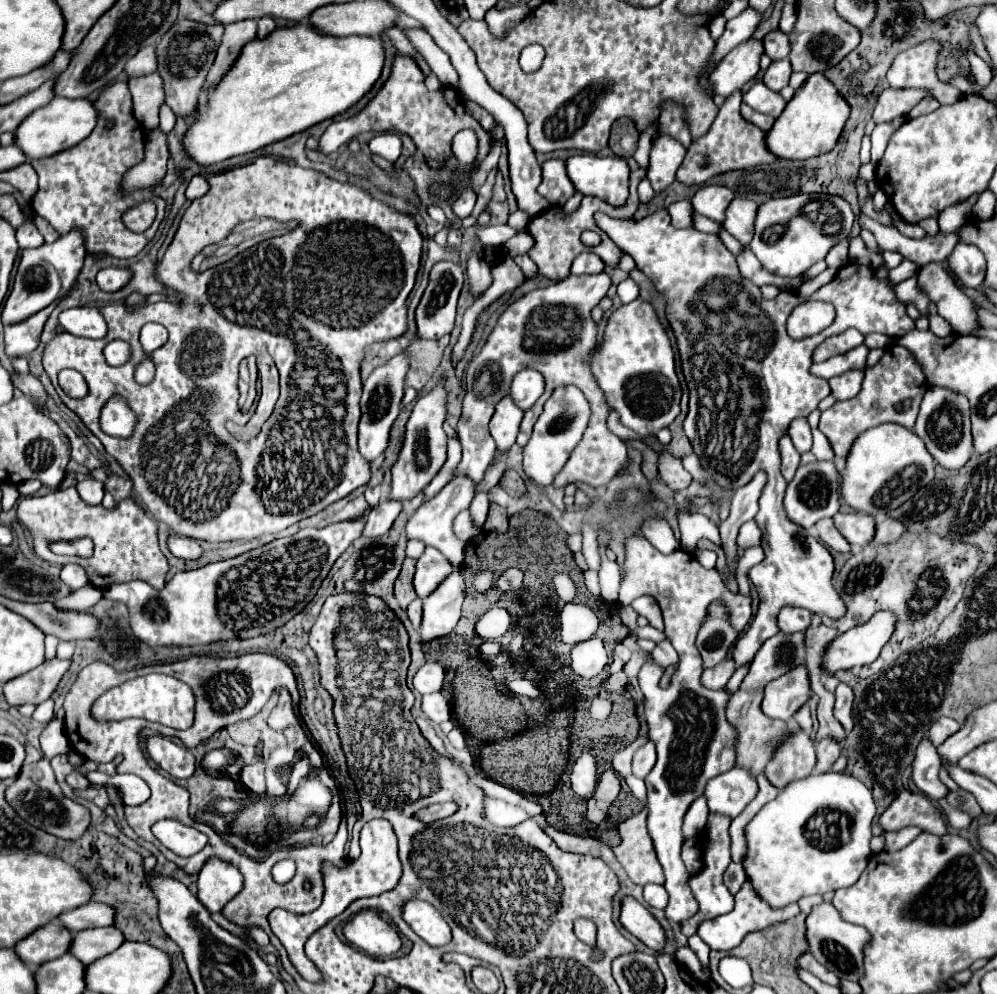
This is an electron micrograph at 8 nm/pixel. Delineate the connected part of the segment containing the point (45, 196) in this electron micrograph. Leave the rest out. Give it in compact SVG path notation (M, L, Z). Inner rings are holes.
M120 80L110 84L108 88L104 88L104 92L100 92L94 104L98 108L98 124L88 138L84 138L74 148L68 148L54 156L30 160L40 178L38 192L32 198L30 208L36 216L46 218L60 234L68 234L70 230L80 228L86 248L104 248L110 256L132 258L138 256L142 248L154 238L164 218L166 202L160 196L156 196L152 188L142 188L126 196L120 194L124 174L144 160L146 144L146 130L134 118L128 84ZM108 122L114 122L112 128L106 126ZM138 200L152 200L158 206L154 224L142 234L130 232L122 222L122 212L134 206Z

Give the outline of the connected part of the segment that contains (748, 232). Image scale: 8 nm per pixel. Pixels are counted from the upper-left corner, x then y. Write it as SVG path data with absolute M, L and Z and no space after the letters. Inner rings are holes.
M734 198L730 208L726 210L724 228L742 244L748 246L754 232L754 218L756 218L758 204L746 198Z

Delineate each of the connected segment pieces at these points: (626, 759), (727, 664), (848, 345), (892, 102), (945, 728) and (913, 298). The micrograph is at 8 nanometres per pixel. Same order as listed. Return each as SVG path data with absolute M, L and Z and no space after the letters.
M638 736L630 746L626 746L624 750L620 750L616 756L614 756L614 762L612 762L612 768L624 778L632 772L632 758L634 758L634 752L644 746L648 742L646 736Z
M726 658L726 660L718 662L714 668L704 670L704 674L702 674L702 684L704 684L706 688L724 688L724 686L728 684L730 676L734 674L734 670L736 670L734 660L732 660L732 658Z
M846 330L838 336L832 336L832 338L826 338L816 350L814 350L814 356L812 360L814 362L824 362L832 356L838 356L838 354L844 354L856 346L860 346L864 342L864 336L856 330Z
M888 88L880 94L872 118L880 124L896 116L906 116L924 96L928 96L928 90L922 88Z
M940 716L938 720L934 720L930 724L930 730L928 730L928 736L930 740L934 742L934 746L940 746L948 736L952 736L954 732L960 730L960 724L954 720L954 718L948 718L948 716Z
M908 278L908 280L900 282L900 284L896 284L894 290L896 290L896 296L898 296L900 302L904 302L904 304L906 304L906 302L914 302L920 312L926 312L926 308L928 308L928 298L922 296L916 278Z

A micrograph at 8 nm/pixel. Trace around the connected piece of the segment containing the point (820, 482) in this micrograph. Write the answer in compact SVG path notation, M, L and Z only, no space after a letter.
M814 462L804 464L798 468L794 480L788 484L786 496L784 496L784 510L788 520L794 524L800 524L802 528L814 526L822 518L830 518L840 508L840 494L838 494L838 472L832 462Z

